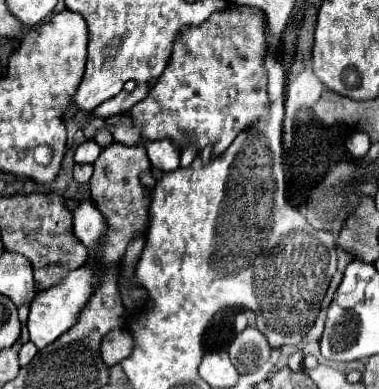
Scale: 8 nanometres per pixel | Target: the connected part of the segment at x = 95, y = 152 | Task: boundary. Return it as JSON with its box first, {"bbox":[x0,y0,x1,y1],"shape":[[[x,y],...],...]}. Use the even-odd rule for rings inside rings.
{"bbox":[75,141,101,163],"shape":[[[85,141],[75,149],[75,163],[93,163],[101,153],[101,147],[95,141]]]}

